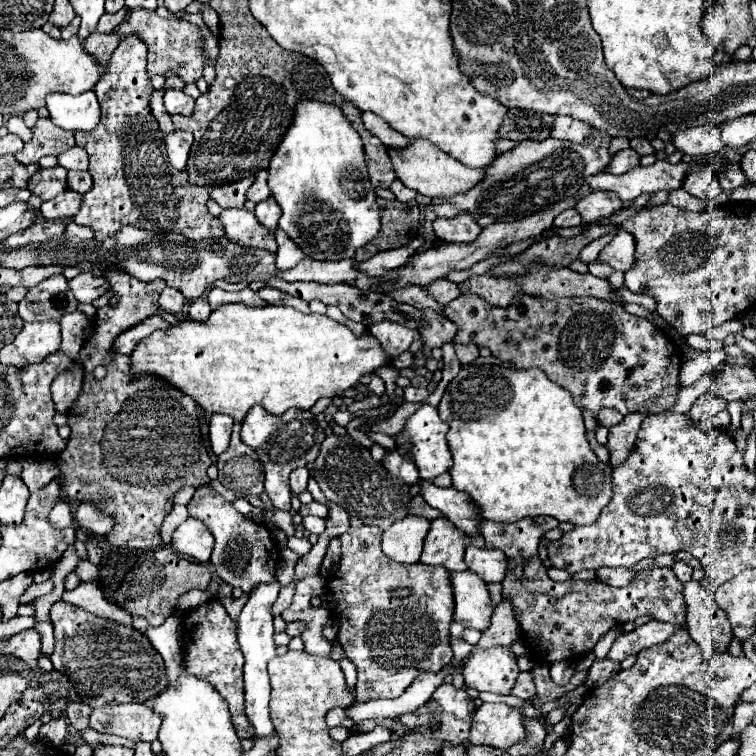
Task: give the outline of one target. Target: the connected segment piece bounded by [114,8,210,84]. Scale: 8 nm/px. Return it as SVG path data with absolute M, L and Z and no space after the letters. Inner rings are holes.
M130 8L128 16L114 28L120 38L136 34L144 44L148 46L148 74L150 76L168 76L170 72L180 76L186 84L194 84L198 78L202 78L204 66L210 64L206 50L204 50L204 36L200 28L192 22L180 20L180 18L158 18L156 12L144 10L144 8Z

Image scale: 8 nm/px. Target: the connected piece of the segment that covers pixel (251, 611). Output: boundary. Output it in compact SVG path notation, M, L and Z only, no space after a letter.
M278 580L272 584L262 584L256 586L250 596L246 606L242 608L242 614L238 618L238 642L244 652L246 664L244 664L244 688L246 688L246 716L250 718L252 726L256 728L256 738L270 736L274 732L270 712L268 712L268 702L270 702L270 680L266 672L266 664L276 656L276 644L274 644L274 628L272 628L272 614L270 608L276 602L280 592Z

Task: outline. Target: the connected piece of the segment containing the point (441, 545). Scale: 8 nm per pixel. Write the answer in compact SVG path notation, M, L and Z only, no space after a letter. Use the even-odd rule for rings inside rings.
M438 518L432 522L432 528L424 540L424 550L420 562L444 566L450 572L466 570L464 550L472 544L472 538L460 532L450 520Z

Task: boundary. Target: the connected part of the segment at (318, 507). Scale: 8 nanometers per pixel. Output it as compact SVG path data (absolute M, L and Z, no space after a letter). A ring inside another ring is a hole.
M312 500L310 504L304 504L300 510L298 510L302 516L308 516L308 514L312 514L312 516L320 516L320 518L328 518L328 508L324 506L324 504L320 504L320 502L316 502L316 500Z

